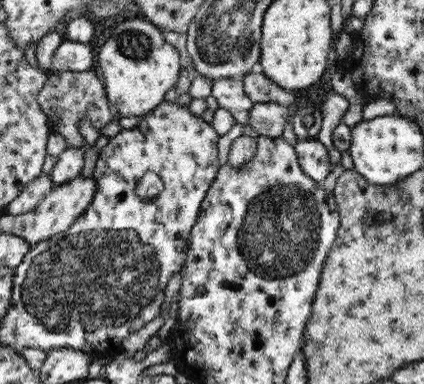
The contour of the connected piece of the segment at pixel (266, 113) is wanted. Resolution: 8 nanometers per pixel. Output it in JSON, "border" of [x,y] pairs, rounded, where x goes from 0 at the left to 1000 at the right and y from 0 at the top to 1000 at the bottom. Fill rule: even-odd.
{"border":[[[606,268],[587,289],[585,328],[599,333],[613,354],[665,359],[679,297],[675,276],[653,268]]]}

